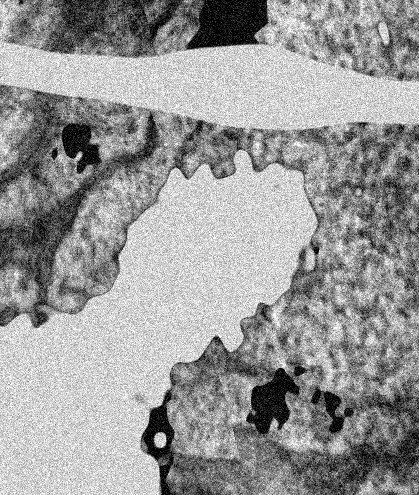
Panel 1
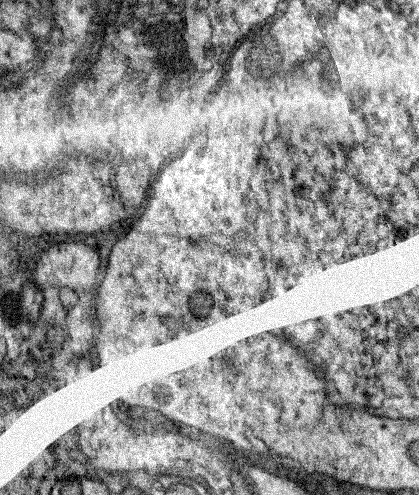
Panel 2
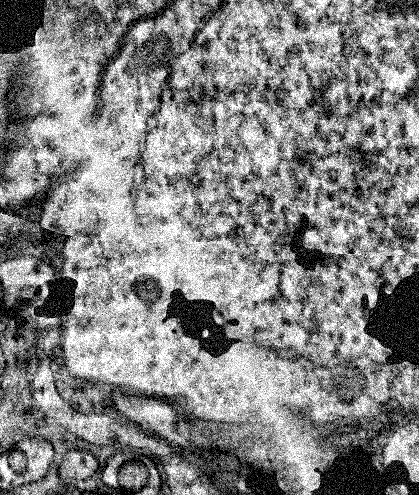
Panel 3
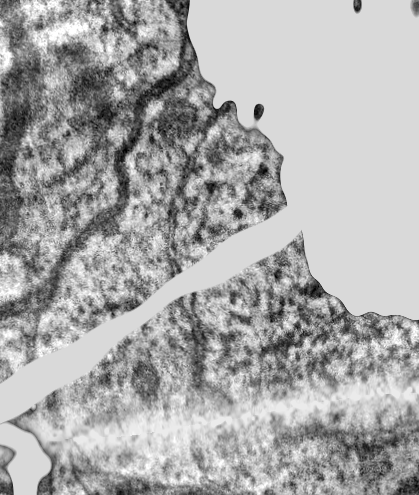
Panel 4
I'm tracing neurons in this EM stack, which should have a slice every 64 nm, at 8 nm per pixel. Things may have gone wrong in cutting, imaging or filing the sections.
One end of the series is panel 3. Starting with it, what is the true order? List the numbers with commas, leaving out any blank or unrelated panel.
3, 1, 4, 2

